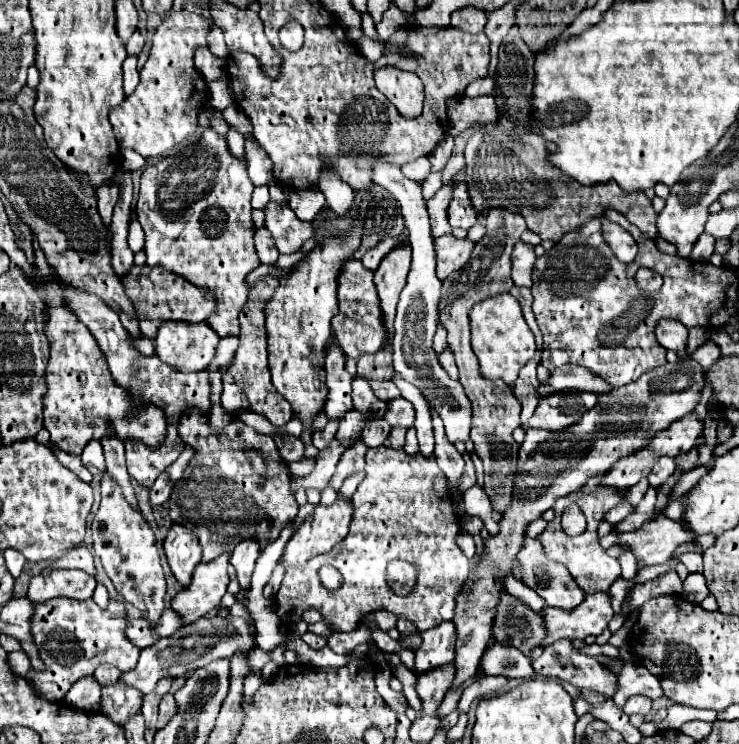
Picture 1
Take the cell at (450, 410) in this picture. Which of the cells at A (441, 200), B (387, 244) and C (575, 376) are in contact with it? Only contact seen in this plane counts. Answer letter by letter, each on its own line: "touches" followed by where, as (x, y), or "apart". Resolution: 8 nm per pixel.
A: touches (428, 221)
B: touches (409, 234)
C: apart

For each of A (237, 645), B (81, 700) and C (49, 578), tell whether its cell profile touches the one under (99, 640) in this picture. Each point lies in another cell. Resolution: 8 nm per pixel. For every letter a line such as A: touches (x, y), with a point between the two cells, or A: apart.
A: touches (136, 664)
B: touches (75, 683)
C: touches (64, 598)

